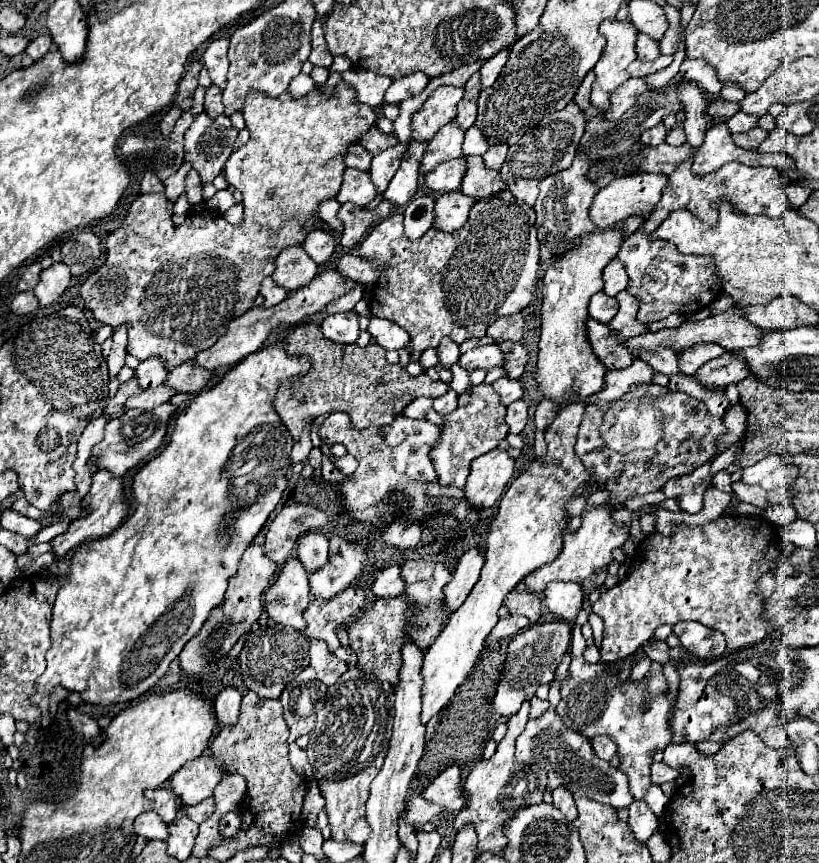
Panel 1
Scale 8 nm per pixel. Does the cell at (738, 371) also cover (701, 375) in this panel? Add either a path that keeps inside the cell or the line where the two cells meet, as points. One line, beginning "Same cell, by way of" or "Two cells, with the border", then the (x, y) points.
Same cell, by way of (726, 379)

